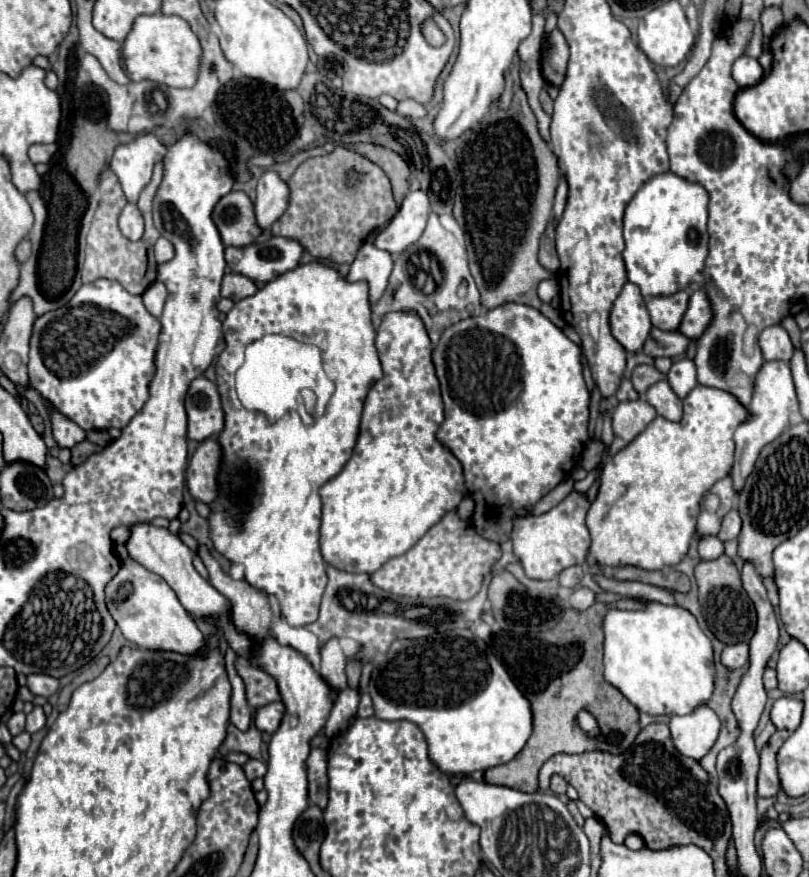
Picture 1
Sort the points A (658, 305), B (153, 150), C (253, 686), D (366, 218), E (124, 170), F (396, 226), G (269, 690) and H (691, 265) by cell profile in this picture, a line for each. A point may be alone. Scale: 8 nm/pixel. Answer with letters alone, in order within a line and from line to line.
A
B E
C G
D
F
H

